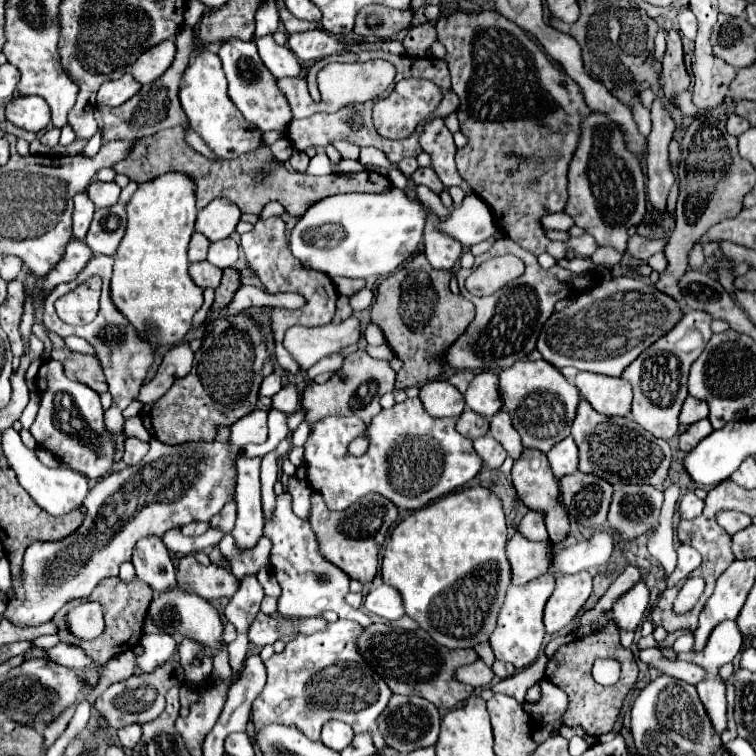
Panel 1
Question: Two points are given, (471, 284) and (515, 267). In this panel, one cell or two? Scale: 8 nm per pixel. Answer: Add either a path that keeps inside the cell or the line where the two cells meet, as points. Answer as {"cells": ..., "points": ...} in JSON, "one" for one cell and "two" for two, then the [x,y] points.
{"cells":"one","points":[[493,275]]}

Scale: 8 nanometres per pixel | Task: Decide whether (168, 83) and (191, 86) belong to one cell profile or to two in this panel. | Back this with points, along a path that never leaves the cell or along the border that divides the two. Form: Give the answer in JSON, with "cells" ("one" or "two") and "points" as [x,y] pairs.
{"cells":"two","points":[[198,50],[191,56],[191,61],[184,71],[179,88],[179,98],[190,127],[204,140],[204,143],[214,152],[217,159]]}

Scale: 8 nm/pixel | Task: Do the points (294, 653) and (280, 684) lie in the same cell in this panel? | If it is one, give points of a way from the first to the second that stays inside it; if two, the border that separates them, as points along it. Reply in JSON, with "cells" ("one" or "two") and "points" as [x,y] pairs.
{"cells":"one","points":[[282,666]]}

